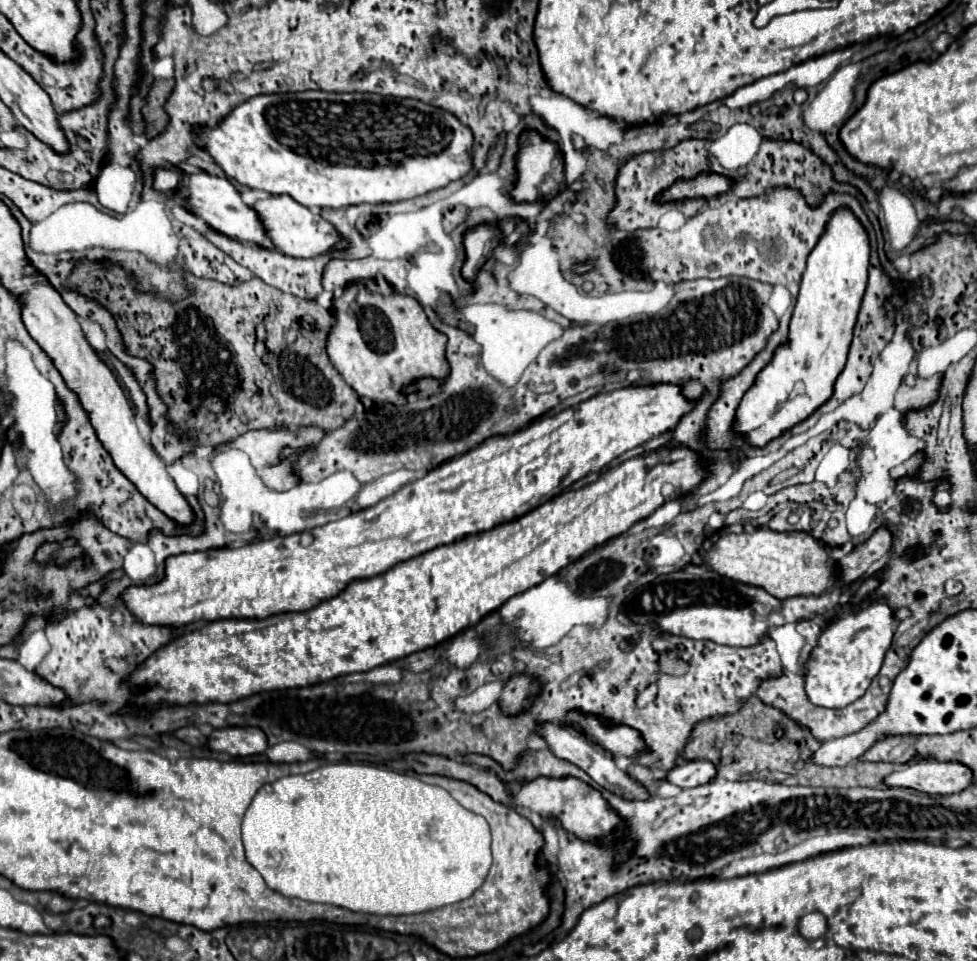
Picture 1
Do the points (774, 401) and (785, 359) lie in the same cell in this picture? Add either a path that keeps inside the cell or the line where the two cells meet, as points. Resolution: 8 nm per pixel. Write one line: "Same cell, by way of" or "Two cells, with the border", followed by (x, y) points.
Same cell, by way of (773, 401)

